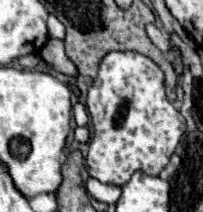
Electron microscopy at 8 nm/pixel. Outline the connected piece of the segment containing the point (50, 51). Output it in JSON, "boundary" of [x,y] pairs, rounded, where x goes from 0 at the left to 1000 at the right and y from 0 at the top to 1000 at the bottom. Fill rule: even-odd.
{"boundary":[[[236,193],[207,241],[197,241],[197,269],[217,278],[217,297],[266,325],[266,335],[296,335],[315,354],[384,354],[374,335],[374,307],[325,269],[315,250],[315,193]]]}

